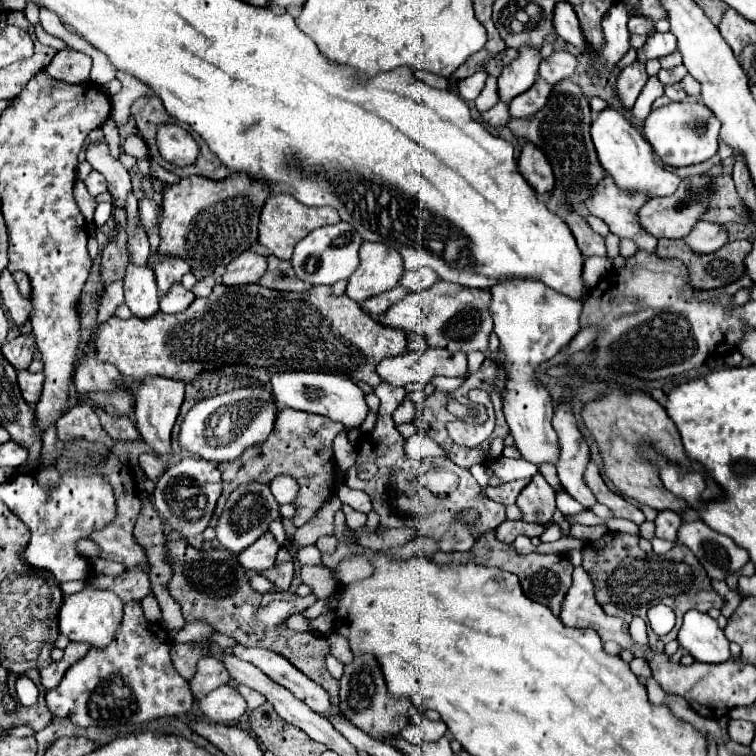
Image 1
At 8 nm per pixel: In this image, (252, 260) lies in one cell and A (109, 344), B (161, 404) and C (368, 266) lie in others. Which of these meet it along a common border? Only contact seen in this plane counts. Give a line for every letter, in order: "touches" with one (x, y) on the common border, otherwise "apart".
A: touches (237, 285)
B: apart
C: apart

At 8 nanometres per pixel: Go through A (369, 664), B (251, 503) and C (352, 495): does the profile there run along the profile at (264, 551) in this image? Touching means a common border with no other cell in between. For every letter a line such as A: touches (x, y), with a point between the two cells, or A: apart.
A: apart
B: touches (252, 542)
C: apart

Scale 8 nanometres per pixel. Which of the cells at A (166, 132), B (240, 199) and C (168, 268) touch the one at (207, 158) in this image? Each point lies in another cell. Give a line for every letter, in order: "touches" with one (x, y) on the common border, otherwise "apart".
A: touches (198, 151)
B: touches (205, 177)
C: apart

